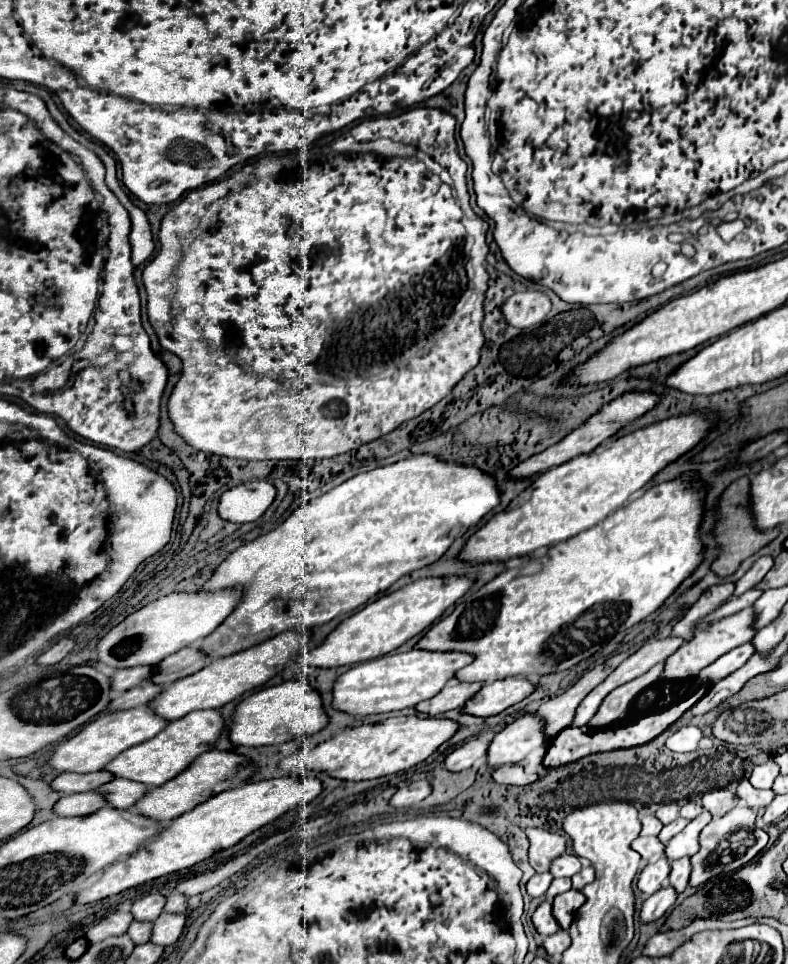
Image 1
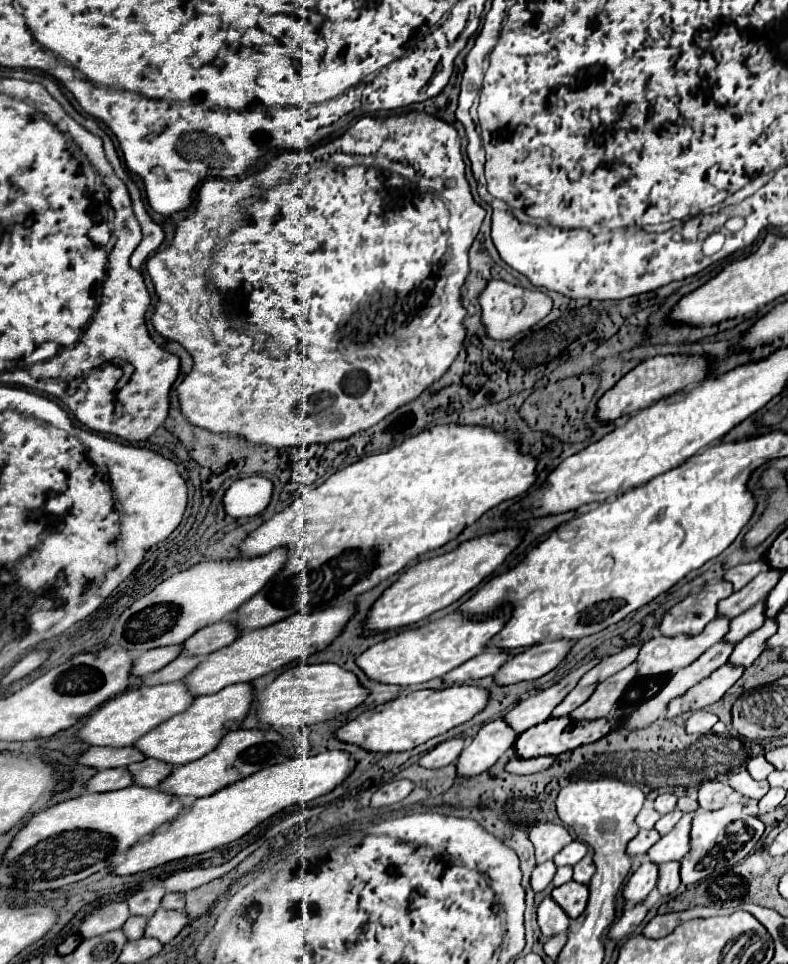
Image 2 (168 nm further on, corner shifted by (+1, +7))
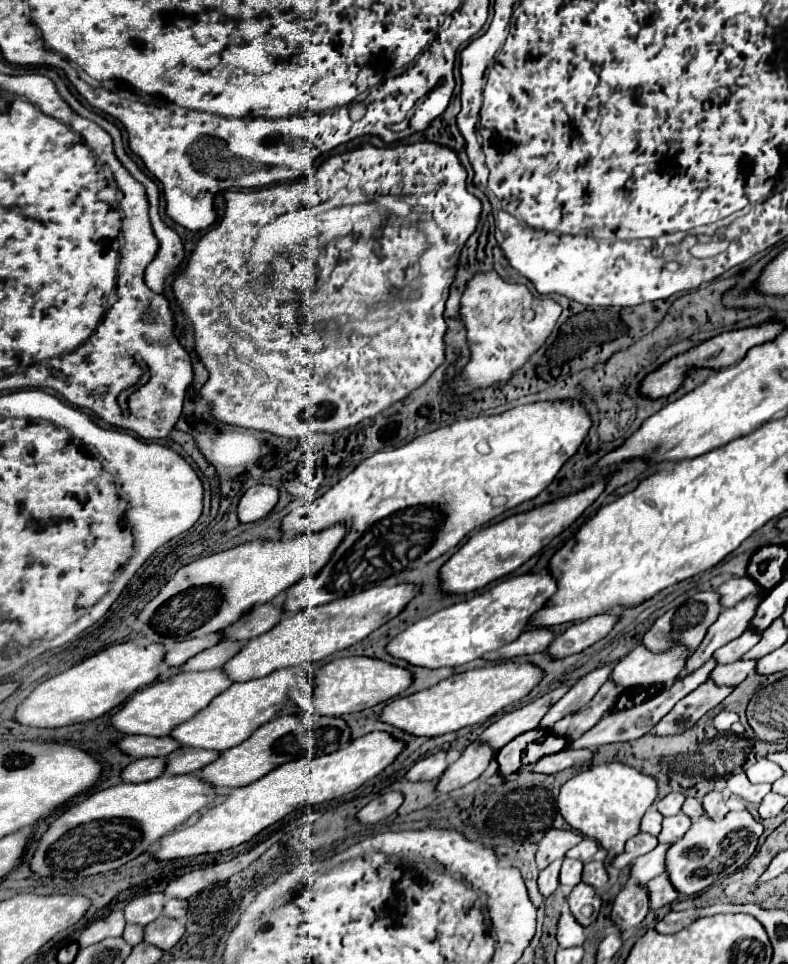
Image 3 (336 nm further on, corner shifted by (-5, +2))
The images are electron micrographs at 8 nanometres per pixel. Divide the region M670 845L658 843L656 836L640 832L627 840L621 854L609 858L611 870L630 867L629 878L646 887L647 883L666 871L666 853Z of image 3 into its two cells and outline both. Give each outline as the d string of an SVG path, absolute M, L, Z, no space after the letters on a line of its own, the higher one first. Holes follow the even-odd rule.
M640 832L639 835L627 840L621 854L609 858L611 870L614 871L614 868L616 868L615 871L619 872L625 867L630 867L635 860L655 849L657 845L658 839L656 836Z
M658 843L655 849L643 854L638 860L630 865L629 878L638 884L646 887L647 883L666 871L666 853L670 845Z

